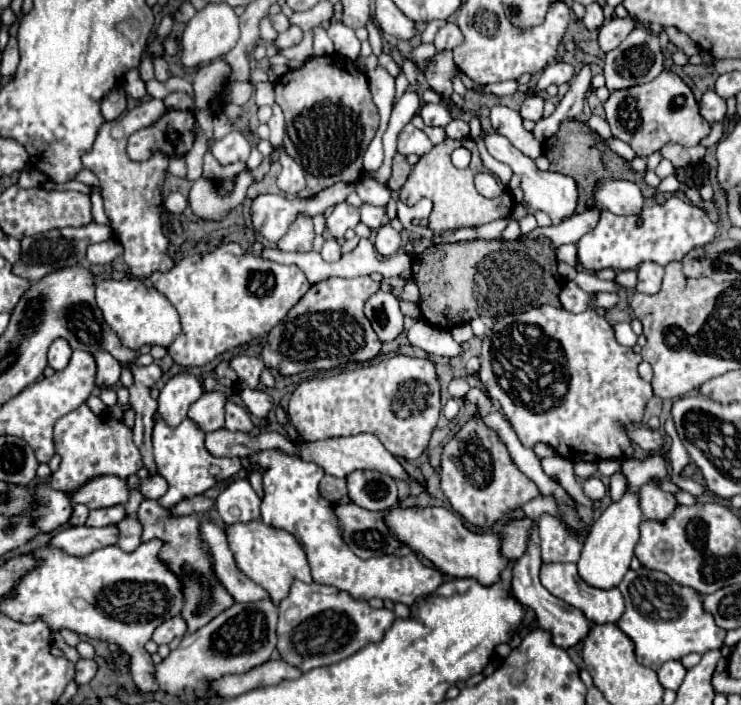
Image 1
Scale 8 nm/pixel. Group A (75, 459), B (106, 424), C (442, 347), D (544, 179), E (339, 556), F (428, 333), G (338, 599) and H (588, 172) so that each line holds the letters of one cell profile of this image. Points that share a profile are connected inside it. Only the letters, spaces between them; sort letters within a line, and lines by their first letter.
A B
C F
D
E
G
H

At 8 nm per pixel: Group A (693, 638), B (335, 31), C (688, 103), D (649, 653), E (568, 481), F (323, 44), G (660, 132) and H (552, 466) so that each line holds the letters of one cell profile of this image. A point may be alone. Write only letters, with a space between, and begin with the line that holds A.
A D
B
C G
E H
F

